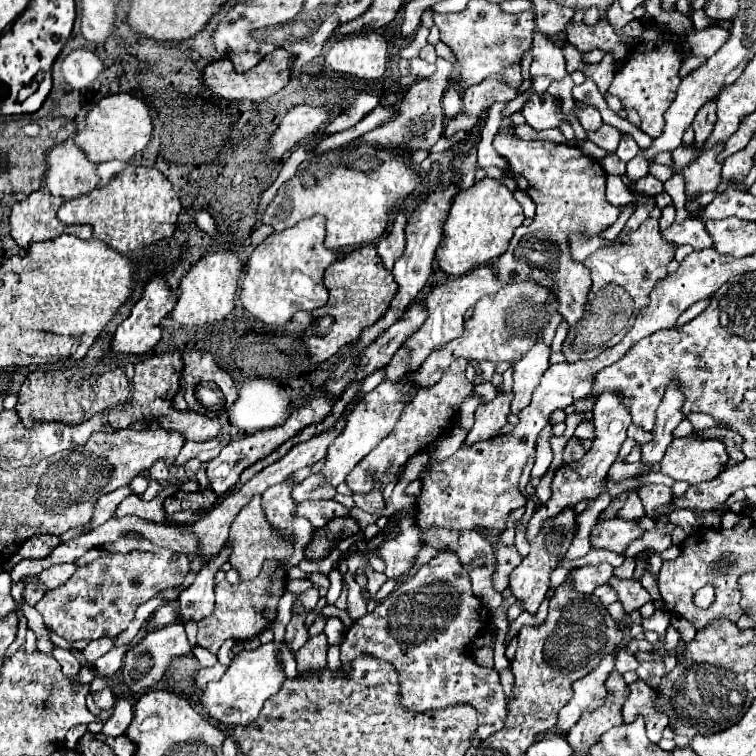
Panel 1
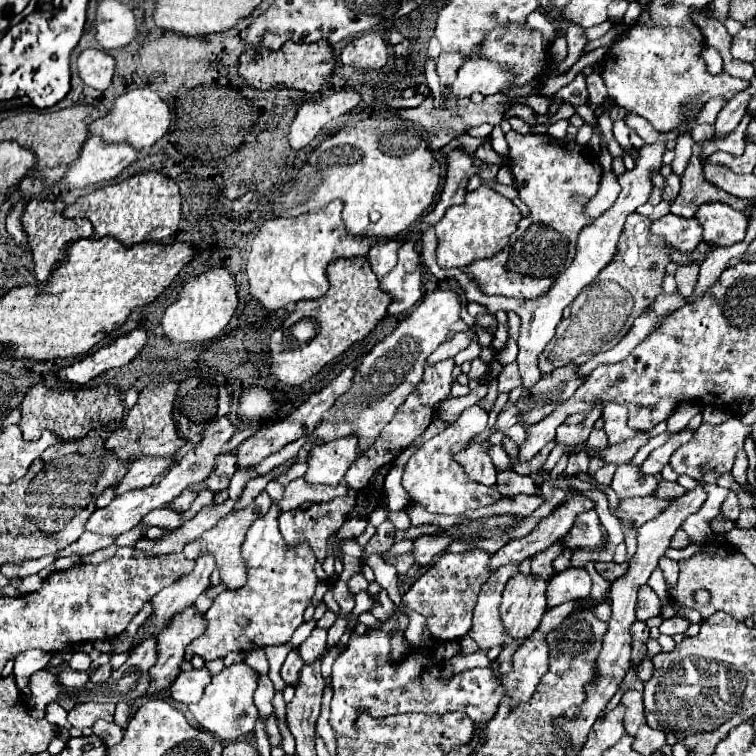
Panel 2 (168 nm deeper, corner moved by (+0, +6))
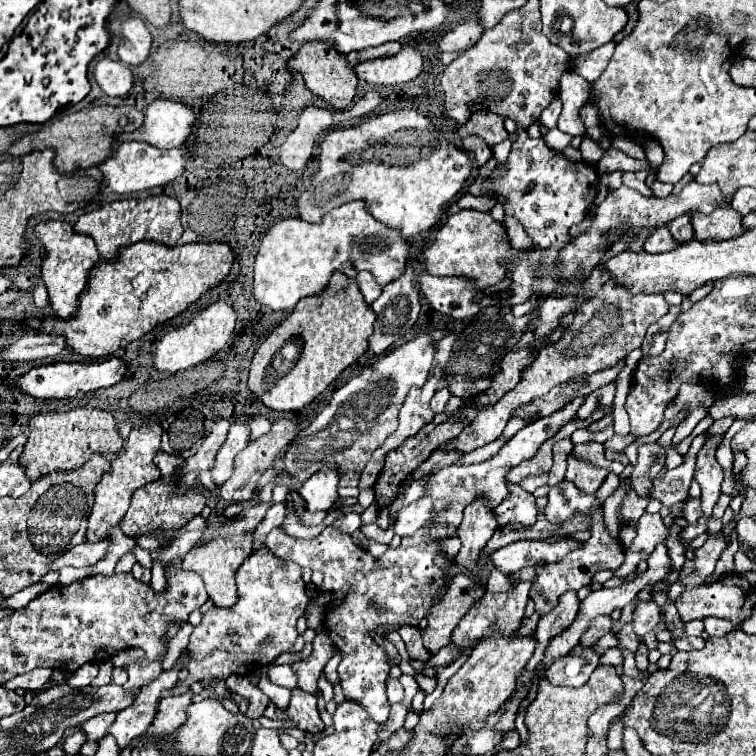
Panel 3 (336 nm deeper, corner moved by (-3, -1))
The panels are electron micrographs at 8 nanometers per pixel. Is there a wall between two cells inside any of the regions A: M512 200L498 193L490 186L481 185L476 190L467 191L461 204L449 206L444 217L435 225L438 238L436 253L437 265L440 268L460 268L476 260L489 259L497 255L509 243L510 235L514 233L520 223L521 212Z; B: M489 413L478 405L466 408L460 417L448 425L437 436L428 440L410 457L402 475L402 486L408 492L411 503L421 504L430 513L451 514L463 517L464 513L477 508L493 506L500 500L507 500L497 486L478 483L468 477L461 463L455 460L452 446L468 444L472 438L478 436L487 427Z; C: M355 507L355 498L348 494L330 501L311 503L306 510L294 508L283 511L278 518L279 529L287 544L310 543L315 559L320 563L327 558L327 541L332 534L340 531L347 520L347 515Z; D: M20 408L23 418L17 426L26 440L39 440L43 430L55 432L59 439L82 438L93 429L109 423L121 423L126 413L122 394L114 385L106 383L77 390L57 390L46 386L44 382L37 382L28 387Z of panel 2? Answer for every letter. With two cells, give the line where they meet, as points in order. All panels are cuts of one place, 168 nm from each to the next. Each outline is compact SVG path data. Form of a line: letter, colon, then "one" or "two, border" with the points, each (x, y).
A: one
B: one
C: one
D: one

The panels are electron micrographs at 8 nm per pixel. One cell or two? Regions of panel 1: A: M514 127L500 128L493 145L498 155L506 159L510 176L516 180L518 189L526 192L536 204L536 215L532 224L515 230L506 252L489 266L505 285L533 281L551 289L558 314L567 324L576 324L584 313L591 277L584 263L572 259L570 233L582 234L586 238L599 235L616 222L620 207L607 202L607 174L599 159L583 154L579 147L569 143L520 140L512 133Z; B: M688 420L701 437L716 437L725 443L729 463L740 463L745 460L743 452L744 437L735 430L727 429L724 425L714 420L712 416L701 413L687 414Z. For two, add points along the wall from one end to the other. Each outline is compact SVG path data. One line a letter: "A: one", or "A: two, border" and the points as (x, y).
A: one
B: two, border (725, 428), (707, 427), (696, 432)

